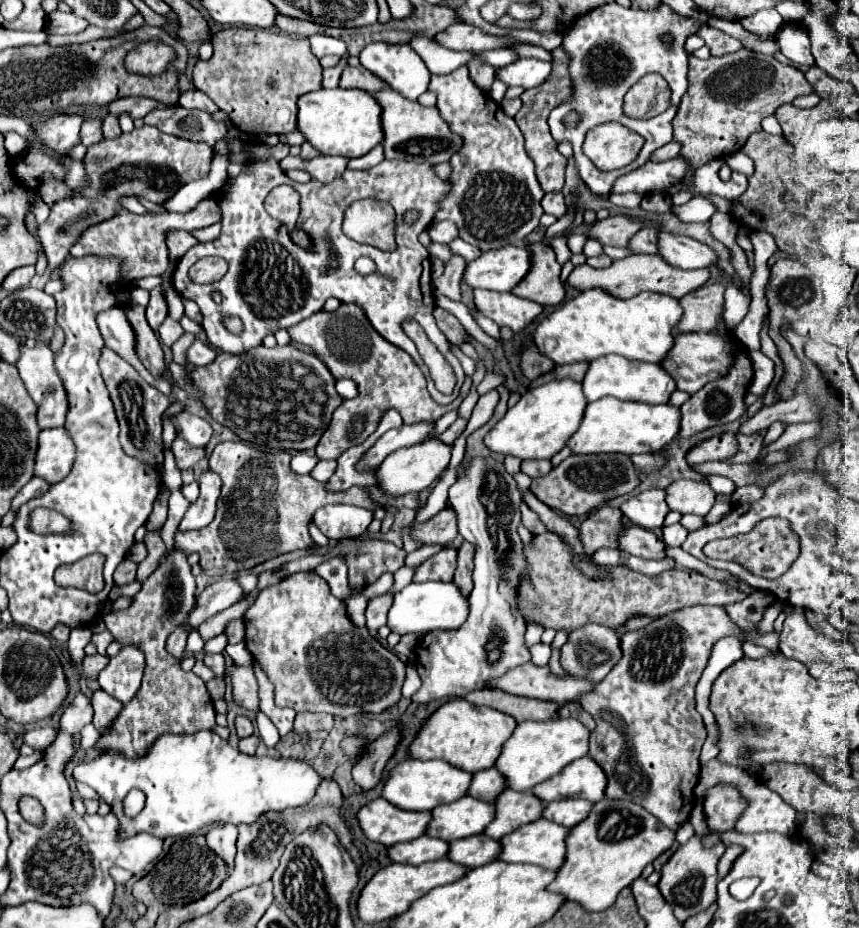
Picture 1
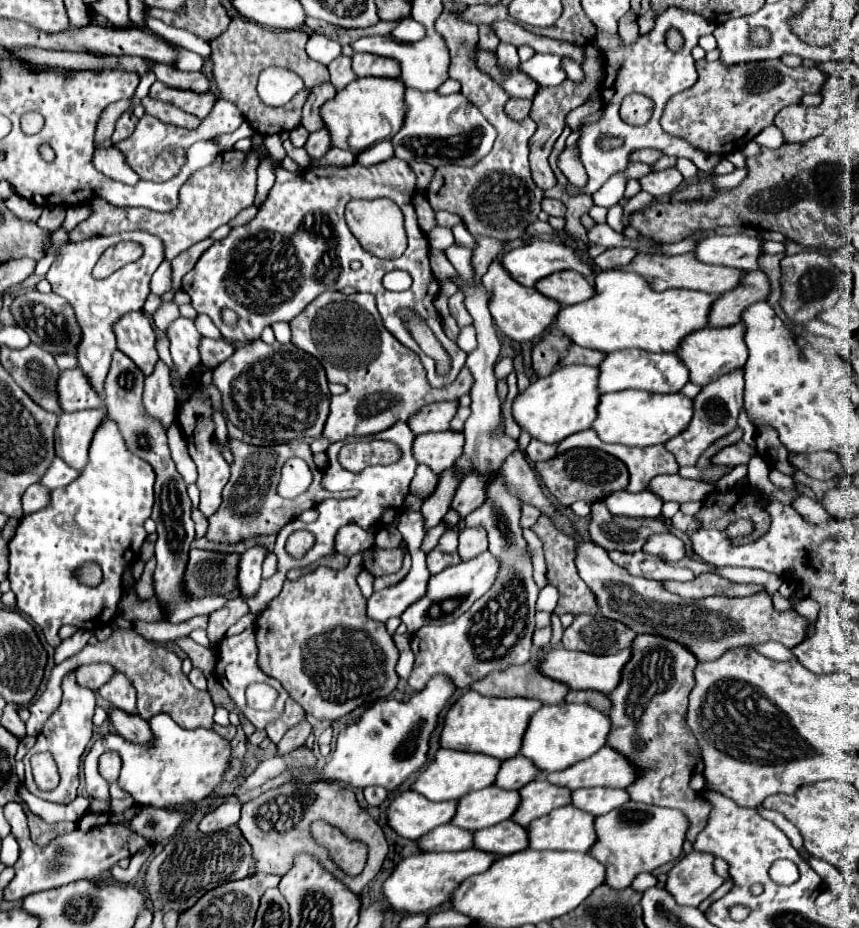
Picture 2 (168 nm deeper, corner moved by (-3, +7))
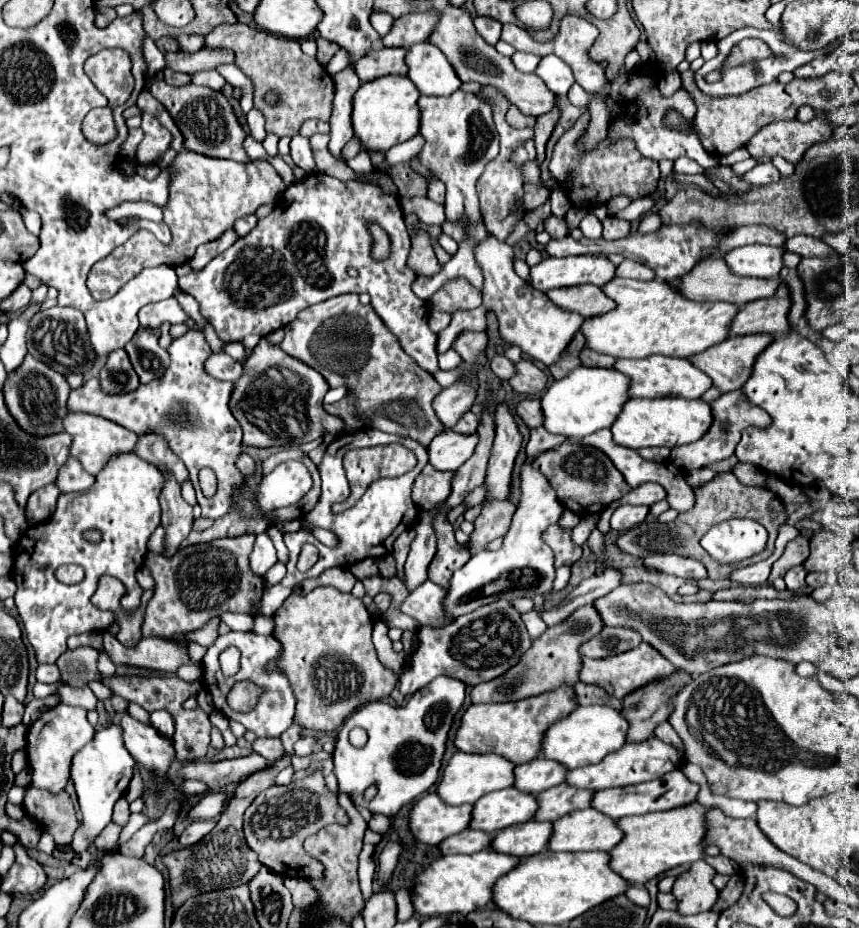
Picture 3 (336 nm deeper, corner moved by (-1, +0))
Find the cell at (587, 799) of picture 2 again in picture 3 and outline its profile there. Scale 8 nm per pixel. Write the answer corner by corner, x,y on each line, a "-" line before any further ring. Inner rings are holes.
675,769
655,781
649,783
641,783
641,785
631,785
631,787
619,787
619,789
603,789
597,791
593,795
591,807
597,809
599,813
611,817
611,819
619,819
625,815
641,815
641,813
651,813
651,811
665,811
665,809
673,809
673,807
681,807
681,805
689,805
695,801
699,791
699,785
689,781
685,777
685,773
681,769

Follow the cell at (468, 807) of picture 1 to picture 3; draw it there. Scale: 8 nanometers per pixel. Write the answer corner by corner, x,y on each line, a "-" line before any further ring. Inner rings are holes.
507,787
501,791
487,793
473,805
473,817
469,827
495,833
509,825
525,823
537,811
535,795

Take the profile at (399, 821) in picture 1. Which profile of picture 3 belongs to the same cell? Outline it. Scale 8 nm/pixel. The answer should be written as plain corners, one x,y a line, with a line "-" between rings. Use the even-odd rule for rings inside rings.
435,793
423,795
409,811
409,829
415,841
439,845
443,839
467,829
473,805
445,805

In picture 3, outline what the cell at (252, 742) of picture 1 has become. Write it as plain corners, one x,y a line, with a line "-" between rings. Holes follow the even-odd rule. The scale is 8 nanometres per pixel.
255,739
253,751
259,753
261,757
265,757
267,761
275,761
285,753
285,749
283,749
279,739

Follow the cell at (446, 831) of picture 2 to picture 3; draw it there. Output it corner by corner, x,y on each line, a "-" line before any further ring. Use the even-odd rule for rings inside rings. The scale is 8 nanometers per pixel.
465,829
453,837
447,837
439,845
439,851
441,851
441,855
457,855
457,853
471,855
471,853
487,849
491,845
491,839
493,839
493,835
489,835
489,833

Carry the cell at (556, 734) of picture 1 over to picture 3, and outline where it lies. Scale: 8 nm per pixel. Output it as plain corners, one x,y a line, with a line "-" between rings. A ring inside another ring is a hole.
591,705
591,707
577,707
573,713
555,721
541,741
541,755
545,759
553,759
567,769
577,769
583,765
599,763
605,755
617,751
625,743
627,721
621,717
619,711
605,707
605,705

